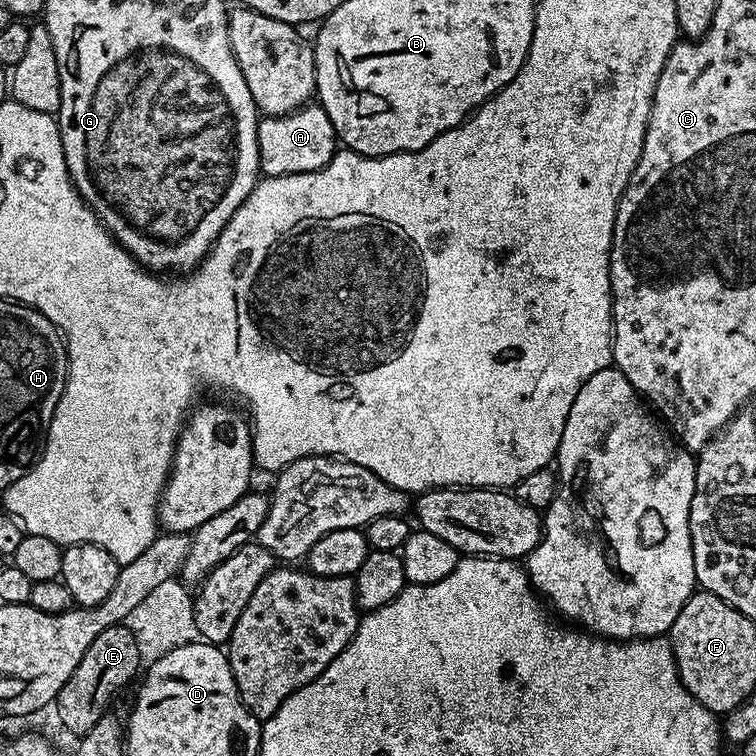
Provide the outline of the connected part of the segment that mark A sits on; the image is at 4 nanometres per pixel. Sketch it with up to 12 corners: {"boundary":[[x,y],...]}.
{"boundary":[[309,102],[257,123],[260,171],[322,170],[338,151],[326,110]]}

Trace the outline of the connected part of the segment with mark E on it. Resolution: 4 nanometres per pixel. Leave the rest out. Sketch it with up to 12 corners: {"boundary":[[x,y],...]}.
{"boundary":[[127,623],[104,628],[58,690],[54,709],[76,738],[94,730],[135,681]]}

